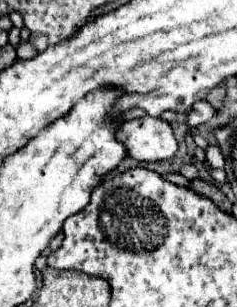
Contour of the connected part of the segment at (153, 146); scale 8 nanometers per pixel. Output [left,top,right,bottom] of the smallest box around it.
[116,115,178,163]

